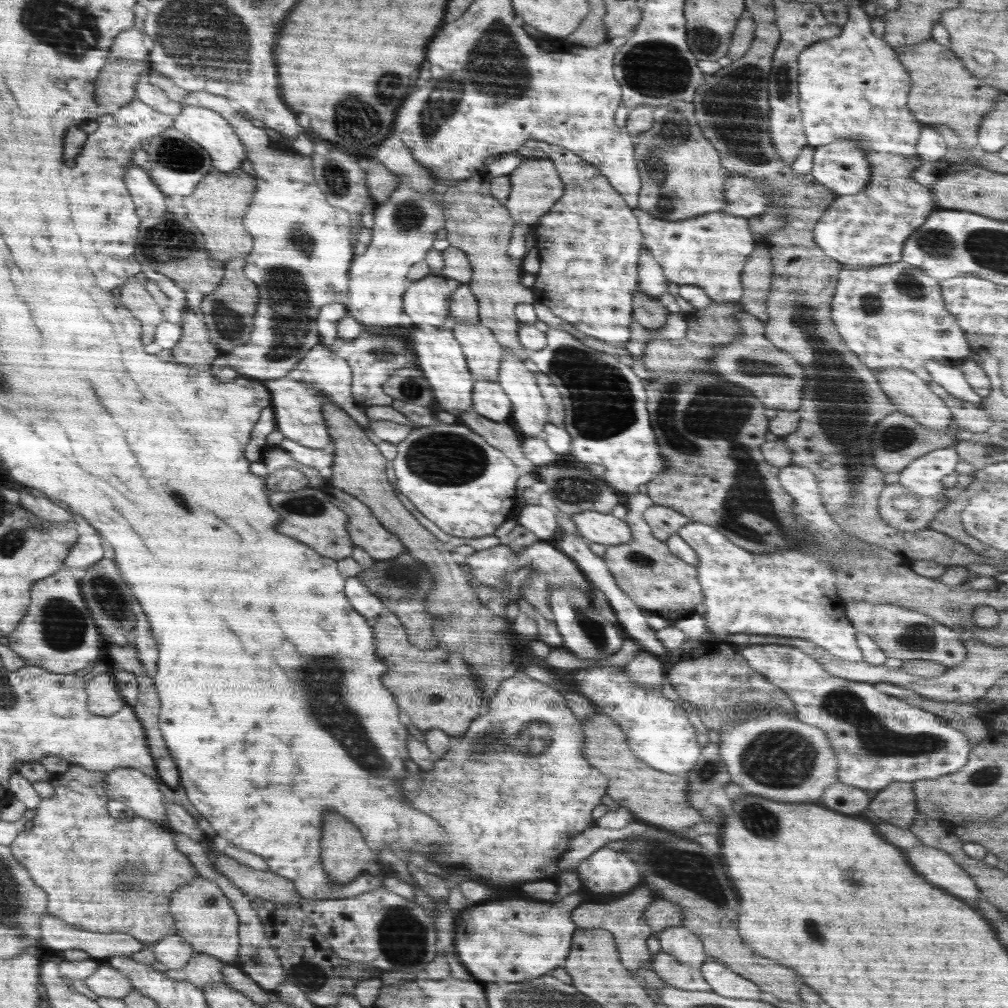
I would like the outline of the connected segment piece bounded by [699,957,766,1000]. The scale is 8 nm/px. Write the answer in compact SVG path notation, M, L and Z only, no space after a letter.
M708 957L699 968L710 990L731 999L758 1000L766 998L761 990L747 978L729 969L722 962Z

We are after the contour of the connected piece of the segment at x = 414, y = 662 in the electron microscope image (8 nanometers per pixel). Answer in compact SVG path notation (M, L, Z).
M384 612L382 616L374 619L374 638L376 642L376 656L380 660L384 660L386 664L386 676L382 678L384 686L396 696L400 708L408 714L410 722L420 729L421 731L428 731L430 729L438 729L448 733L452 737L464 734L470 723L480 715L487 706L485 698L479 689L479 684L472 682L476 677L470 672L467 662L464 662L460 655L448 652L446 648L438 646L434 650L418 650L414 648L408 640L405 628L399 619L389 612Z

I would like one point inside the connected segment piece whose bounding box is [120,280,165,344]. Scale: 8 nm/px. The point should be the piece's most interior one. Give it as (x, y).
(141, 302)

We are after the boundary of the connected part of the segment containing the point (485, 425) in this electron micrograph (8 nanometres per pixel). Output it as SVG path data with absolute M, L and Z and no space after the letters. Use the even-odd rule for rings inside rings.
M460 412L457 419L470 430L482 436L490 446L501 450L518 466L517 470L522 470L522 472L519 472L519 476L537 474L540 470L538 466L524 456L524 452L520 450L520 440L516 438L514 430L508 424L492 422L492 420L486 420L484 416L478 416L478 414L472 414L472 412Z

